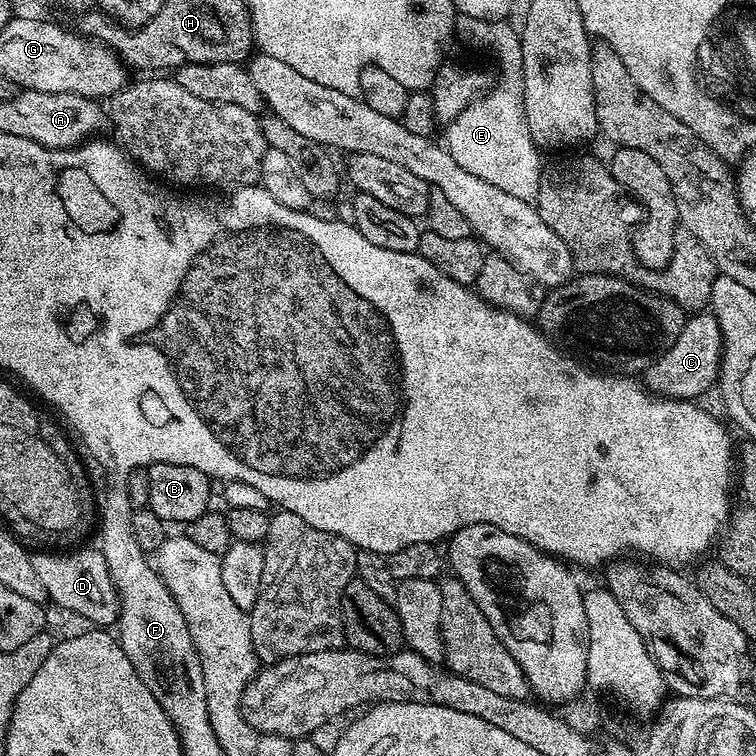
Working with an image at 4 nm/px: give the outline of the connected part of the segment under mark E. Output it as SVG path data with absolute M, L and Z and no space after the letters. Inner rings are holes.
M461 15L456 22L459 39L469 40L480 48L496 55L500 63L500 77L479 98L472 101L447 125L448 140L446 147L454 162L474 174L474 178L482 178L482 182L490 182L490 186L498 186L498 190L506 190L506 194L514 194L514 198L535 201L540 185L541 149L536 147L530 134L530 126L524 113L524 75L522 74L522 42L519 31L511 28L510 23L500 21L480 21L478 18Z

